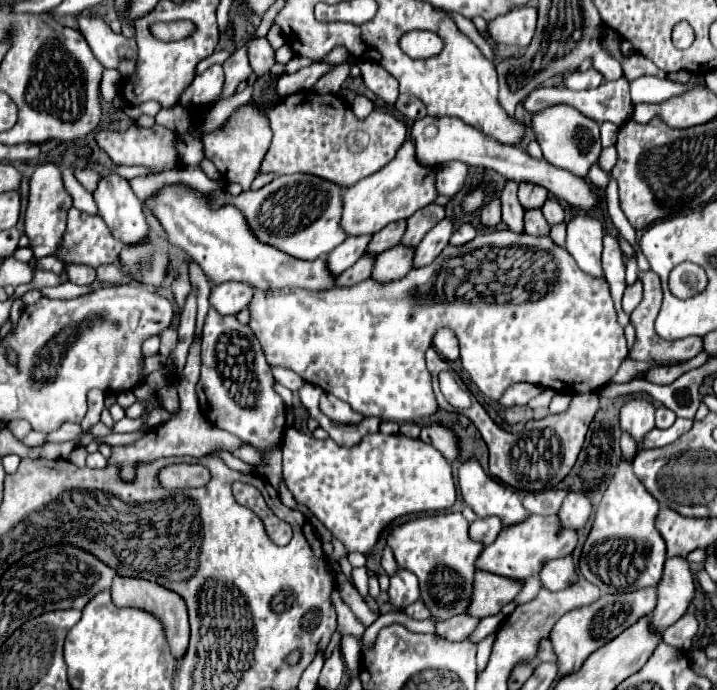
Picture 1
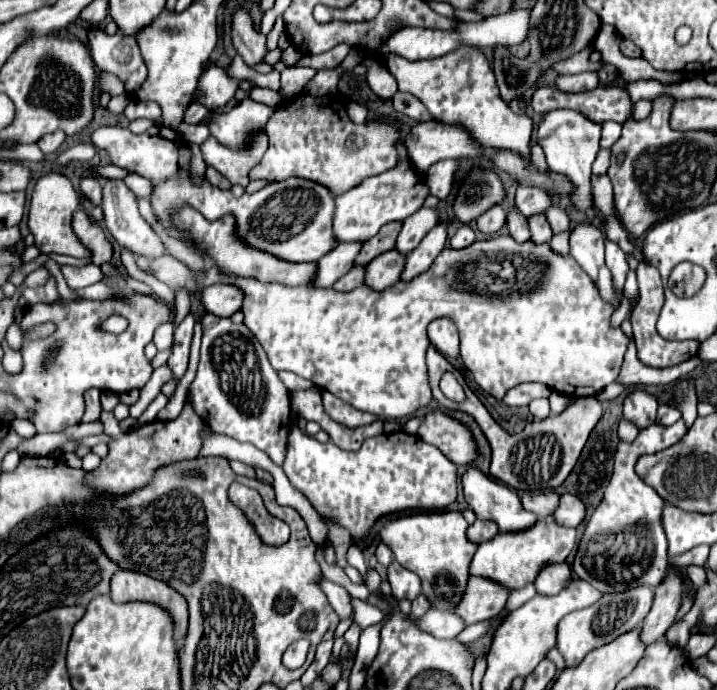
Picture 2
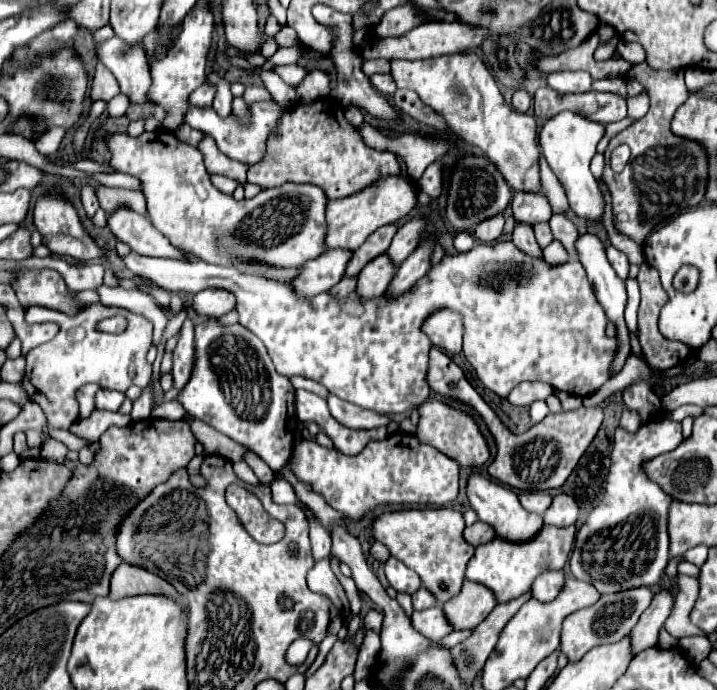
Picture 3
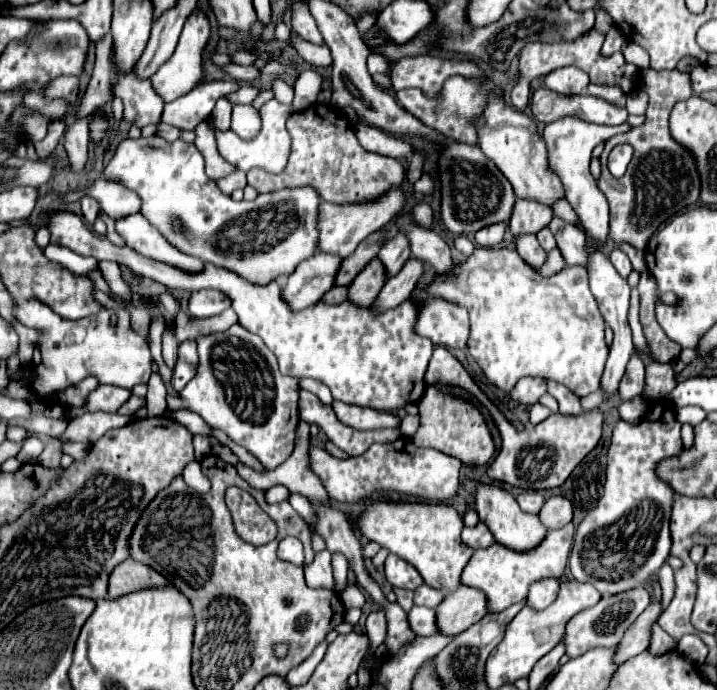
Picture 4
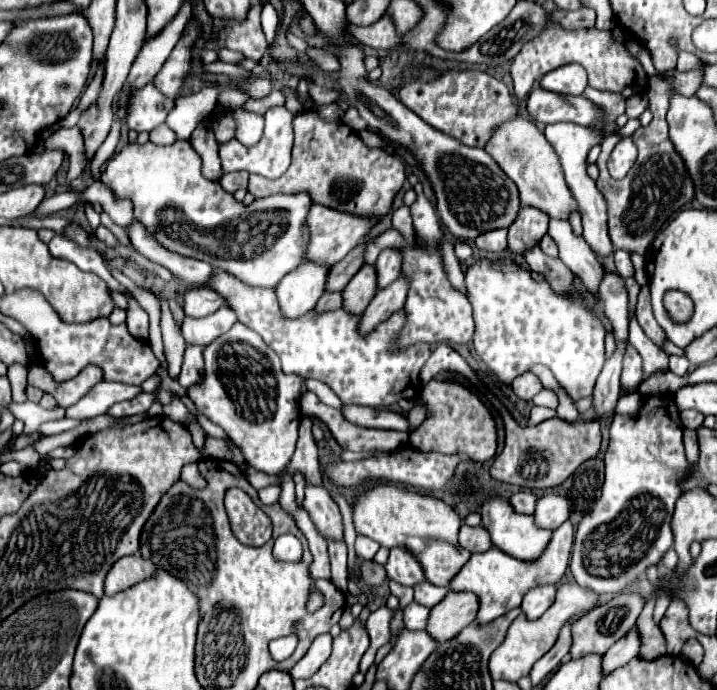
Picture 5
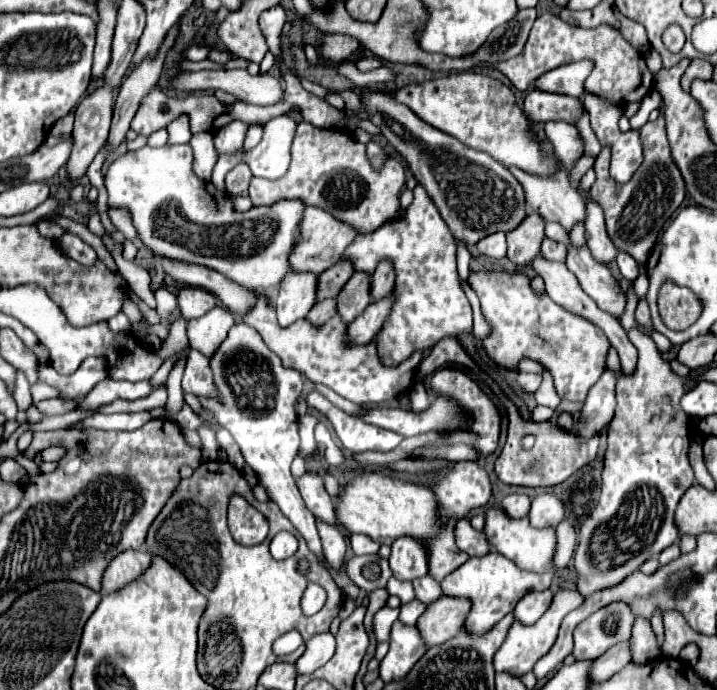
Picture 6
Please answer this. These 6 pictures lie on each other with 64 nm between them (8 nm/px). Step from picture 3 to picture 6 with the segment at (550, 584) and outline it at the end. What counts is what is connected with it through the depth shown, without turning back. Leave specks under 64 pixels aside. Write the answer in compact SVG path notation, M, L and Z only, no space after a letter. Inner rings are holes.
M542 590L542 592L530 592L526 594L514 608L516 620L522 624L534 624L548 608L552 602L552 590Z

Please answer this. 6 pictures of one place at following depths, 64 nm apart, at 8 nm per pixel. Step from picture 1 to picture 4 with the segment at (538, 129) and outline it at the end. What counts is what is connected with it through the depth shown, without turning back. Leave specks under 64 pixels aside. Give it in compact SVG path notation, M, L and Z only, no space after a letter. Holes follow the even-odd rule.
M570 116L560 118L556 122L550 122L544 128L548 162L550 162L552 170L562 178L562 186L566 190L566 200L570 202L570 206L576 210L578 218L582 220L586 234L590 236L592 242L598 242L598 244L608 238L608 202L606 202L606 196L598 190L598 184L588 170L588 164L590 164L590 158L592 158L592 150L600 142L608 140L614 134L626 132L626 130L630 130L628 124L598 126L598 124L582 122L580 118L570 118Z

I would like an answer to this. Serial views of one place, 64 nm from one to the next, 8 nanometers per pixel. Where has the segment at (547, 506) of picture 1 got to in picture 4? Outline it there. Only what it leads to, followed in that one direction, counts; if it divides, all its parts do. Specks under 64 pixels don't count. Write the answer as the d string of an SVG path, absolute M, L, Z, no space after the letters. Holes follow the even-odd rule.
M524 492L524 494L516 496L516 500L518 500L520 508L530 514L538 514L538 510L542 508L542 502L546 502L542 492Z

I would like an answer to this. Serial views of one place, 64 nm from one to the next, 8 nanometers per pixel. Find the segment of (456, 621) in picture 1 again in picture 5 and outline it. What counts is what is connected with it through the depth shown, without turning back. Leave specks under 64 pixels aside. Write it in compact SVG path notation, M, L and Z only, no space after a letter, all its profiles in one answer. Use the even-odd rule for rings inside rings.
M416 602L404 608L404 624L408 630L426 630L428 616L430 616L430 608L420 606Z

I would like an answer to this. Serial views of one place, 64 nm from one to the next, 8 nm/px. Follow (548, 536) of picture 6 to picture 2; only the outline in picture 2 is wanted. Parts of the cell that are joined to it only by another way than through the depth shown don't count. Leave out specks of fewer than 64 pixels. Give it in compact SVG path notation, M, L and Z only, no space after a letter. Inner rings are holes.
M468 466L468 470L462 474L460 480L462 480L462 488L464 488L464 498L466 498L468 506L474 510L474 514L480 520L494 520L498 524L500 532L516 532L516 530L520 532L520 530L530 528L538 520L536 514L530 514L528 510L522 508L518 494L510 486L494 482L480 468Z

